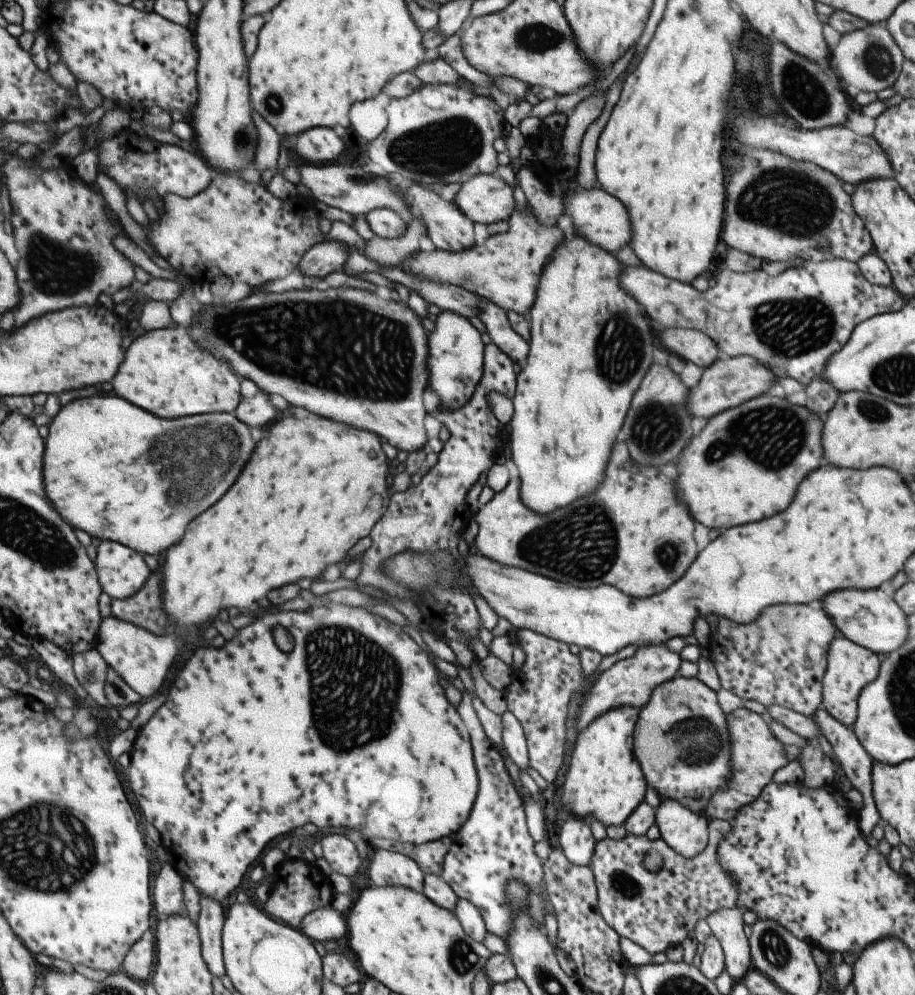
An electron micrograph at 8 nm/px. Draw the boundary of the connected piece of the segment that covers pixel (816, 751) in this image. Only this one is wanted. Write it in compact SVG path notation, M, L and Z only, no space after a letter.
M808 743L797 760L801 761L803 768L804 778L801 784L804 788L828 787L834 780L834 762L821 752L817 743Z

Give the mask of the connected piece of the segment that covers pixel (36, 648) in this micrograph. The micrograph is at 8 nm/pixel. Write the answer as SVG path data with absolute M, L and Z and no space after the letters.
M33 639L29 648L42 666L53 673L63 684L69 685L75 691L77 698L83 699L87 696L86 691L77 686L73 677L72 661L69 655L63 653L51 642L41 639Z

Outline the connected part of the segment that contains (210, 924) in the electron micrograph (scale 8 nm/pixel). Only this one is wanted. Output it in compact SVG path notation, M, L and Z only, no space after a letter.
M201 897L198 899L198 913L195 927L200 943L200 956L211 977L224 976L222 951L220 950L220 933L224 922L223 910L214 899Z

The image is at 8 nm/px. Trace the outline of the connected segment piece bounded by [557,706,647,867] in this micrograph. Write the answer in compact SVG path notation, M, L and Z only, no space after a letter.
M629 706L606 711L594 719L574 742L569 766L565 772L561 805L571 814L559 832L559 848L575 867L589 866L596 842L588 824L588 817L604 827L623 825L629 814L643 801L646 781L633 756L632 731L638 710Z

